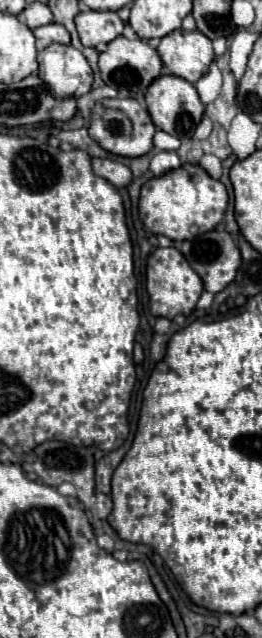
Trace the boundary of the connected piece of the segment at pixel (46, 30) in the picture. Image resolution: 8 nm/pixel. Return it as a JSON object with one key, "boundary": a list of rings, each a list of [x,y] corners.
{"boundary":[[[47,24],[47,26],[39,26],[33,30],[35,38],[37,38],[37,50],[43,50],[47,48],[49,44],[53,42],[59,42],[59,44],[69,44],[71,42],[71,36],[67,32],[67,28],[63,28],[63,24]]]}

